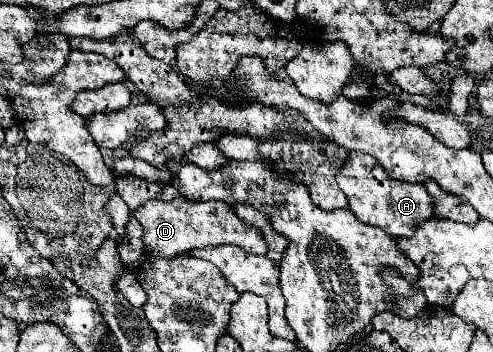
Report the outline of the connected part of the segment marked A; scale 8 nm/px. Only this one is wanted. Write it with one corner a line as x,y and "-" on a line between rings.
350,153
346,165
336,175
336,181
348,199
350,211
360,219
360,223
376,225
394,239
412,237
420,223
436,217
432,195
426,191
422,183
406,183
390,179
388,173
380,167
380,163
372,159
372,155

